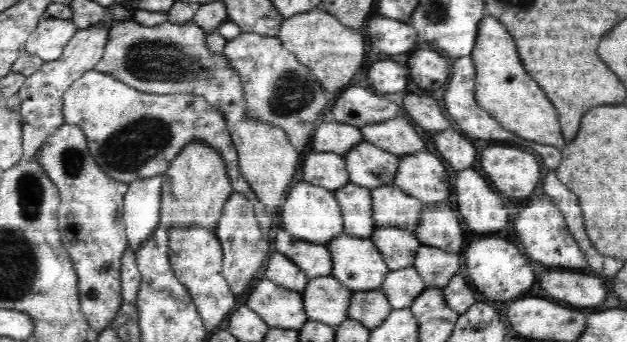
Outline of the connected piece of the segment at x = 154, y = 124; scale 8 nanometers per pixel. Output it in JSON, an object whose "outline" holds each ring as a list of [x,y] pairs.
{"outline":[[[92,69],[73,81],[61,99],[61,111],[67,124],[80,127],[88,141],[88,150],[110,179],[133,181],[163,174],[176,155],[192,143],[202,143],[220,153],[235,192],[244,195],[253,206],[265,235],[271,233],[272,218],[241,174],[236,147],[228,132],[224,112],[205,97],[191,93],[158,95],[137,91],[111,75]]]}

